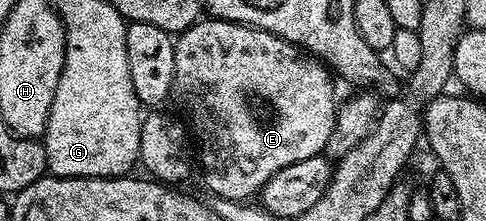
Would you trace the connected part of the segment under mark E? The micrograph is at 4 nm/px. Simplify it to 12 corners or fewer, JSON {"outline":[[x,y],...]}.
{"outline":[[264,29],[174,38],[208,194],[246,202],[335,127],[333,74]]}

